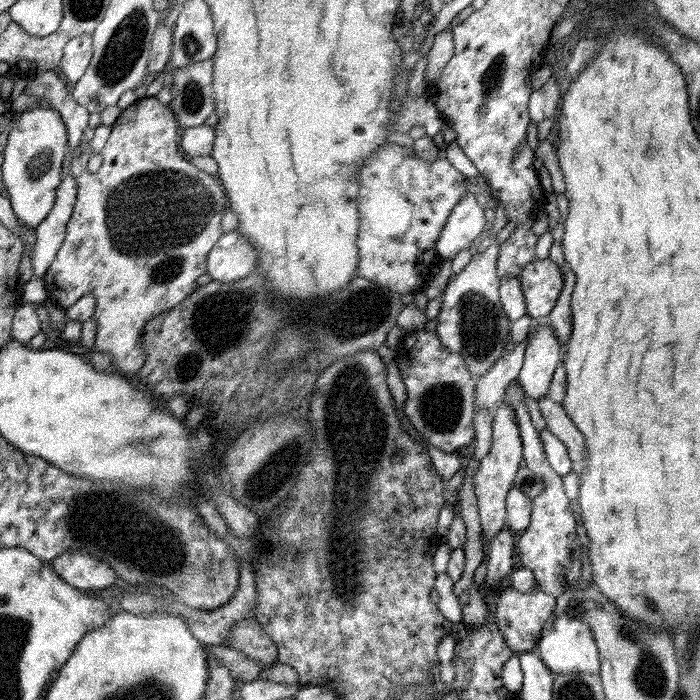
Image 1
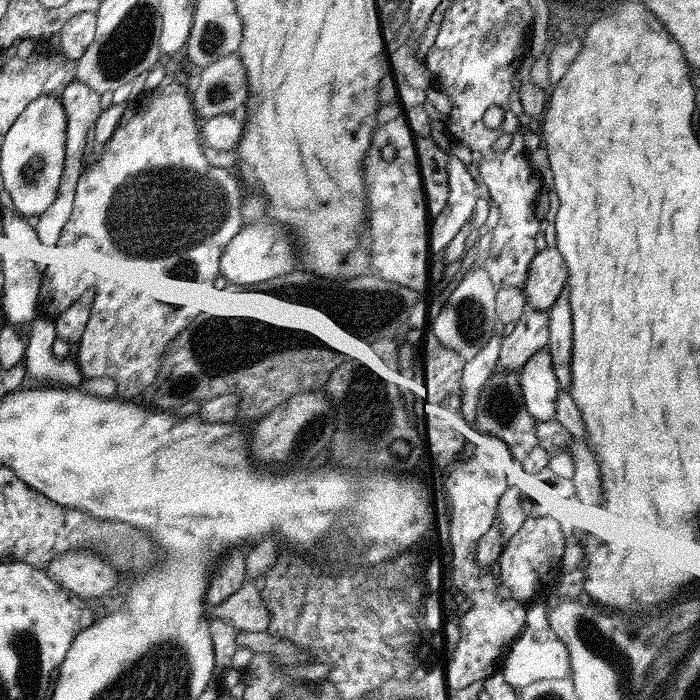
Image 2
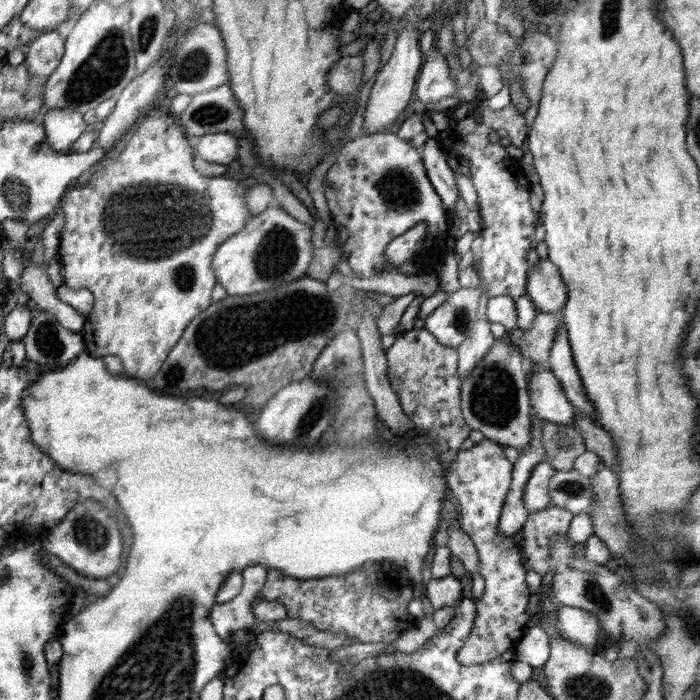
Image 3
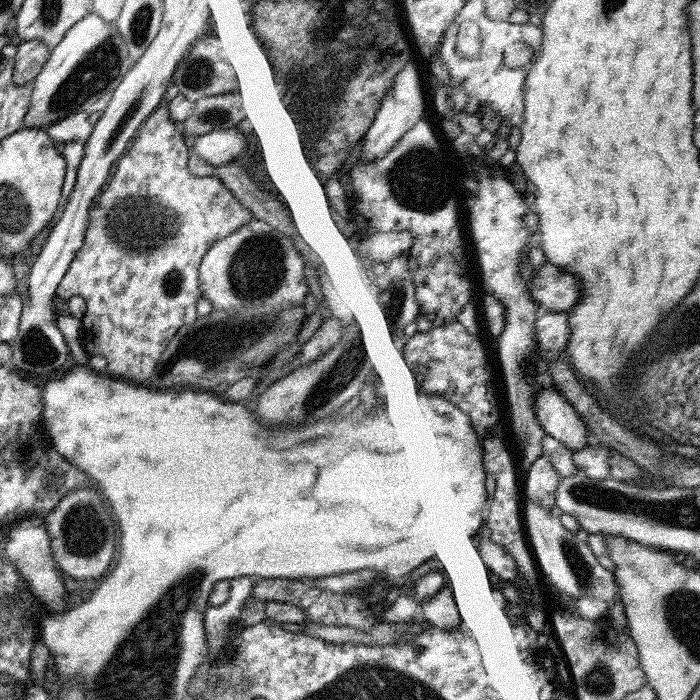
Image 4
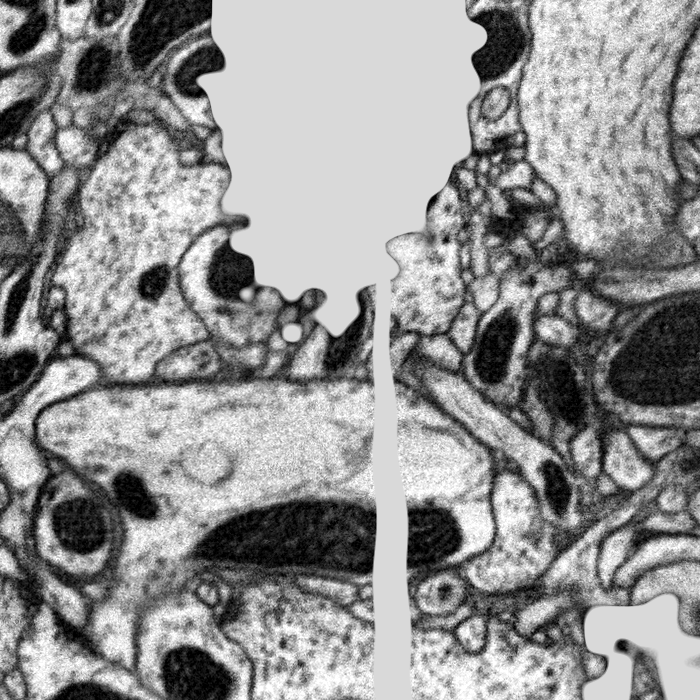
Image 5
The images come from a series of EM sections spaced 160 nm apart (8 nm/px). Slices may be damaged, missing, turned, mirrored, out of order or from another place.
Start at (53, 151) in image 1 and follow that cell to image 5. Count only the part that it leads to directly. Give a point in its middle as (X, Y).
(0, 200)

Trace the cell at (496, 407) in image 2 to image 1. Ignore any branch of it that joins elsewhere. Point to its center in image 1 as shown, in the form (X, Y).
(551, 546)

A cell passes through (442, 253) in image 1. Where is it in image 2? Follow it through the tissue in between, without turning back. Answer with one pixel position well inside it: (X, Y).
(463, 202)

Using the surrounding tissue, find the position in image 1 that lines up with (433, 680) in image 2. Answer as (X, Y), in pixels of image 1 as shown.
(436, 660)

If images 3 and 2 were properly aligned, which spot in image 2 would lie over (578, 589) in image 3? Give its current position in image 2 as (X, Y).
(553, 606)

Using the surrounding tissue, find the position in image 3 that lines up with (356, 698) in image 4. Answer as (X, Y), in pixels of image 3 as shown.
(362, 694)

